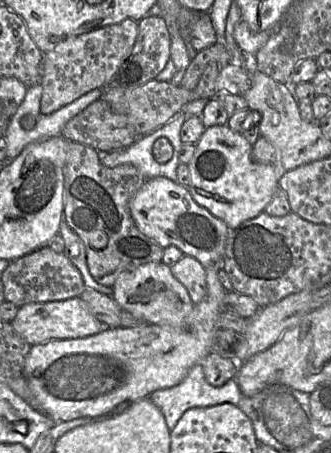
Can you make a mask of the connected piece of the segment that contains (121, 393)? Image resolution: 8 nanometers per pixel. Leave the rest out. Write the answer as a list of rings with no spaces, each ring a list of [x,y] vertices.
[[[205,269],[207,294],[194,305],[191,313],[180,325],[108,327],[88,337],[49,340],[32,345],[26,356],[24,375],[37,403],[47,416],[56,422],[81,417],[97,417],[108,414],[124,400],[135,402],[149,397],[156,390],[170,388],[181,383],[190,369],[197,363],[203,363],[203,360],[212,352],[213,337],[218,330],[217,320],[223,312],[223,301],[227,294],[218,278],[219,269]]]

